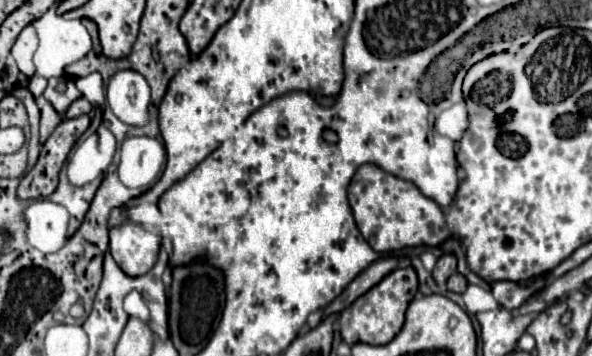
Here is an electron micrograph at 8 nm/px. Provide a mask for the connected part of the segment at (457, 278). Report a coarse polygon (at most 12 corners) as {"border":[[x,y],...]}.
{"border":[[454,273],[448,279],[448,289],[454,293],[464,293],[468,281],[464,275]]}

